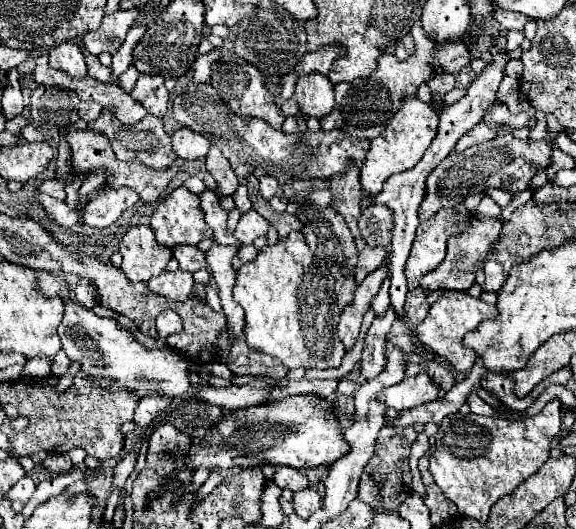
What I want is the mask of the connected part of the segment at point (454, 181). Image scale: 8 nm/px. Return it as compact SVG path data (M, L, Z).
M503 134L483 144L477 144L465 152L449 154L429 176L425 186L425 198L419 206L419 220L429 220L441 208L461 204L467 196L481 192L483 188L503 188L511 194L521 192L529 186L529 180L539 168L549 166L551 146L545 140L519 140L513 134Z

